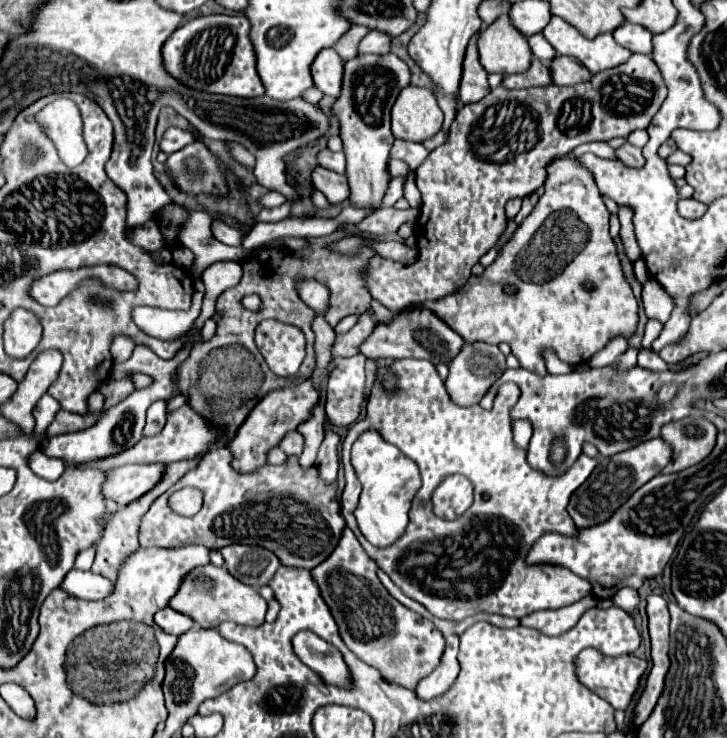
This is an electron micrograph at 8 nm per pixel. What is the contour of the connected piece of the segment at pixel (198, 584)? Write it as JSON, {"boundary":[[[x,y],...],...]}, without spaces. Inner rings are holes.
{"boundary":[[[213,564],[195,568],[195,572],[183,580],[177,596],[171,598],[169,606],[181,614],[191,616],[201,628],[217,628],[225,620],[233,620],[245,626],[261,626],[267,614],[267,602],[255,588],[241,584],[225,568],[217,568]]]}

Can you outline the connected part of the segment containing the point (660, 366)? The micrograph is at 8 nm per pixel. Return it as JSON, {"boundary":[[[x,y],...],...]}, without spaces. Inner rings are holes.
{"boundary":[[[639,350],[639,360],[637,360],[639,366],[645,366],[647,370],[653,370],[653,372],[661,372],[661,370],[667,370],[667,364],[661,360],[661,356],[653,350]]]}

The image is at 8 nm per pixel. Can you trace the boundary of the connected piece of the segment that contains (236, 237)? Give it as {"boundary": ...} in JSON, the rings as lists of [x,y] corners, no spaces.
{"boundary":[[[215,220],[215,222],[213,222],[213,234],[215,234],[223,244],[227,244],[227,246],[241,246],[241,240],[243,240],[243,236],[245,236],[245,232],[235,230],[235,228],[227,226],[227,224],[221,222],[221,220]]]}

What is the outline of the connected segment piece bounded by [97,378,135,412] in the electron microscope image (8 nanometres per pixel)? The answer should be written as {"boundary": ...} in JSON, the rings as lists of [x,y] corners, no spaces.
{"boundary":[[[123,378],[123,380],[105,380],[97,392],[101,392],[105,396],[105,406],[101,412],[105,412],[105,408],[111,408],[115,404],[119,404],[121,400],[125,400],[127,394],[133,392],[133,382],[129,378]]]}

